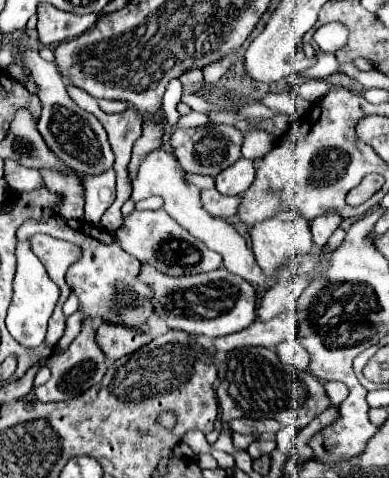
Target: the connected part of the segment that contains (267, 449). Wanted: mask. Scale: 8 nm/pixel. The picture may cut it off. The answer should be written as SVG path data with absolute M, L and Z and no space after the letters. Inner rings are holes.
M255 440L253 444L249 444L247 454L249 454L253 460L257 460L257 458L261 458L263 454L271 454L273 450L275 450L275 442L273 442L273 440Z

